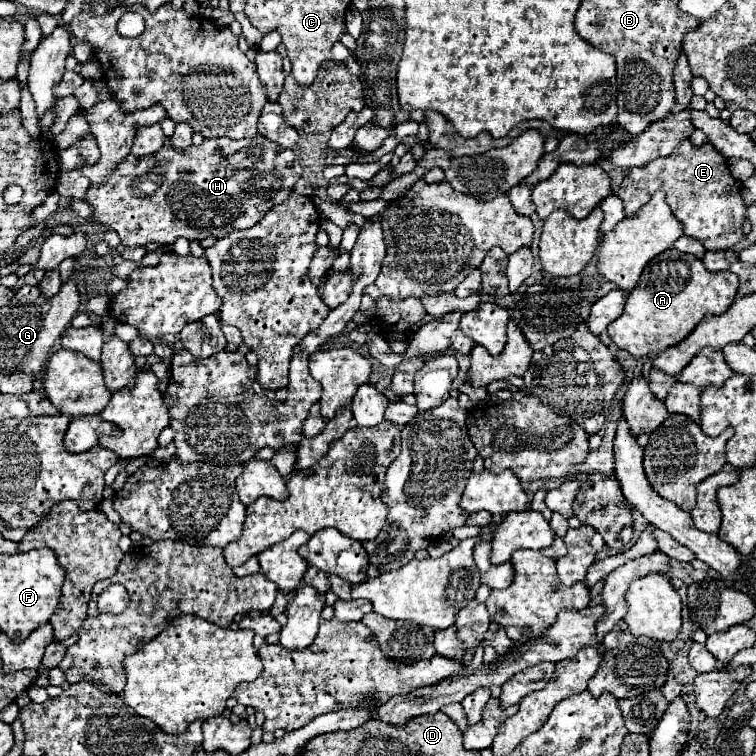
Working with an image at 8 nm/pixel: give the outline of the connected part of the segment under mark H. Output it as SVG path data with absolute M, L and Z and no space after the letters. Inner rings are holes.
M261 135L241 141L215 137L205 139L201 145L191 145L189 149L163 147L161 151L147 157L135 157L129 153L117 167L113 167L105 183L89 185L85 201L93 209L93 223L97 223L105 231L117 231L123 245L169 245L175 243L177 237L185 237L191 241L205 237L221 239L231 231L253 227L267 211L289 199L299 177L301 165L297 155L291 149L283 149L281 145L273 143L271 139L265 139Z

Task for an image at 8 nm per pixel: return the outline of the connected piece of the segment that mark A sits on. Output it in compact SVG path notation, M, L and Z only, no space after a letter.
M667 249L645 265L637 287L627 295L621 317L609 323L607 333L619 349L633 357L655 355L685 339L705 315L725 313L737 295L737 287L739 279L735 273L709 273L695 255Z

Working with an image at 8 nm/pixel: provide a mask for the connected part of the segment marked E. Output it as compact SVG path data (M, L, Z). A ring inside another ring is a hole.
M685 139L671 155L655 159L645 167L629 169L619 187L619 197L625 203L625 217L633 217L655 191L665 191L673 215L681 221L685 235L701 241L709 251L725 251L743 241L741 225L745 221L745 201L741 197L741 183L731 173L727 159L707 141L695 147Z

